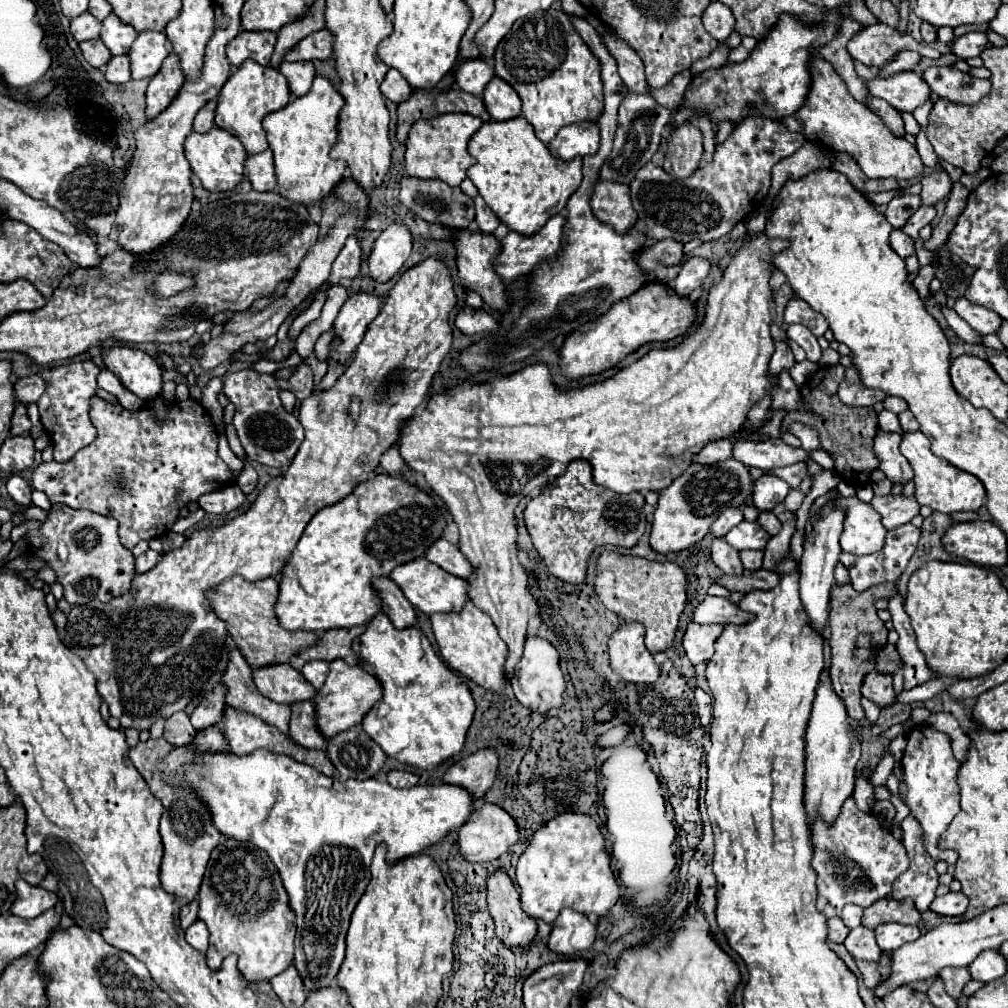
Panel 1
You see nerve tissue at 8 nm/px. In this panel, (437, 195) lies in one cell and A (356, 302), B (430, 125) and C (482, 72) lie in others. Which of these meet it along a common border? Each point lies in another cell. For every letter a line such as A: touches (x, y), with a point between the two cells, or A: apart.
A: apart
B: touches (433, 178)
C: apart

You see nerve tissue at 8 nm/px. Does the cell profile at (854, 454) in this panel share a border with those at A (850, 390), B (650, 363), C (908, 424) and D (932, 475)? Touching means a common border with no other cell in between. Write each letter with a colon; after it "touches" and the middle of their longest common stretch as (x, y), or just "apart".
A: touches (843, 401)
B: touches (804, 403)
C: apart
D: apart

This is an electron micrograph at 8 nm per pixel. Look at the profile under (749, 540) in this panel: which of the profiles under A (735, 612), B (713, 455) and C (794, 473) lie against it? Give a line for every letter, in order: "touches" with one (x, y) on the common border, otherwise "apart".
A: apart
B: apart
C: apart

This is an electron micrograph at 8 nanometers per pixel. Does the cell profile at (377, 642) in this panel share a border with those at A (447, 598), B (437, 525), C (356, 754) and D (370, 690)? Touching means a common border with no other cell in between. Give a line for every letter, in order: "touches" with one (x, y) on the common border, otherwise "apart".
A: touches (403, 593)
B: touches (379, 596)
C: touches (374, 740)
D: touches (381, 688)

